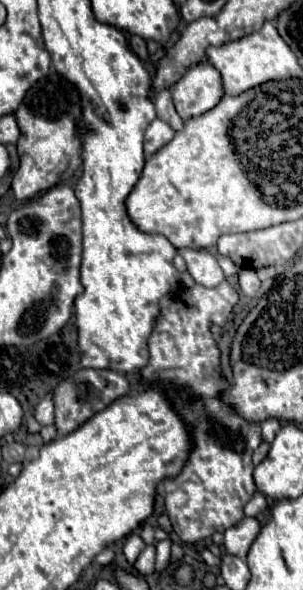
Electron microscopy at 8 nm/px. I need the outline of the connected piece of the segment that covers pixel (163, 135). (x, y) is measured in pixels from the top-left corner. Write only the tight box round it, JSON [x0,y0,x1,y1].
[145,119,175,155]

